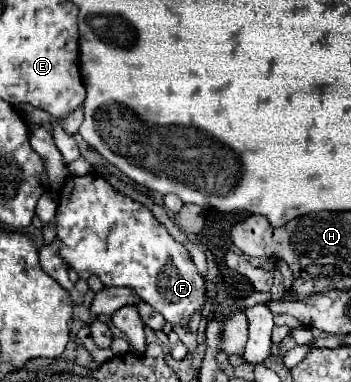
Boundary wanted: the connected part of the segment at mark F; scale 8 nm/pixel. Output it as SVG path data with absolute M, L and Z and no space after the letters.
M88 173L84 177L70 175L66 179L58 199L56 231L58 239L62 241L60 255L70 267L76 269L82 279L88 279L92 273L96 273L106 287L132 287L142 297L142 301L150 303L172 325L186 327L190 323L190 317L198 313L206 303L206 281L198 273L188 249L170 237L166 227L158 223L150 209L116 191L104 177L96 173Z

